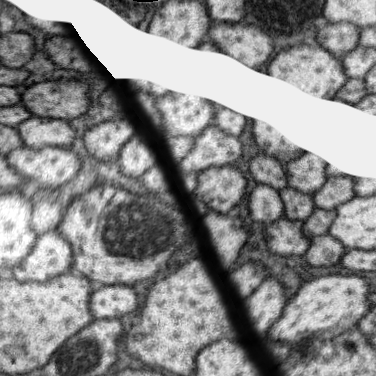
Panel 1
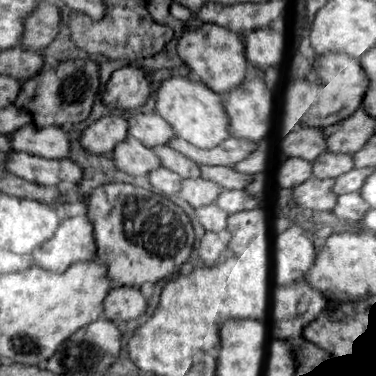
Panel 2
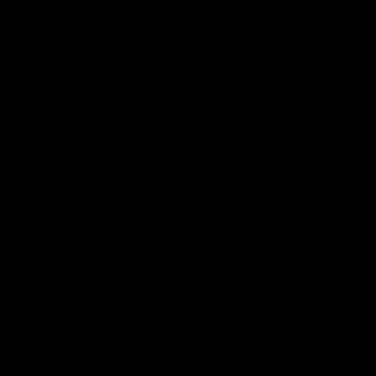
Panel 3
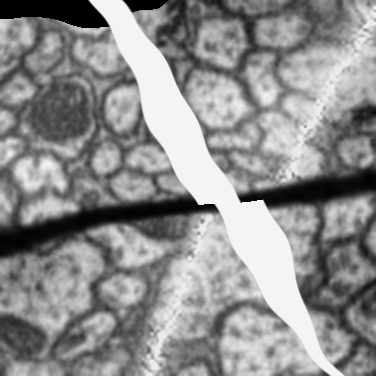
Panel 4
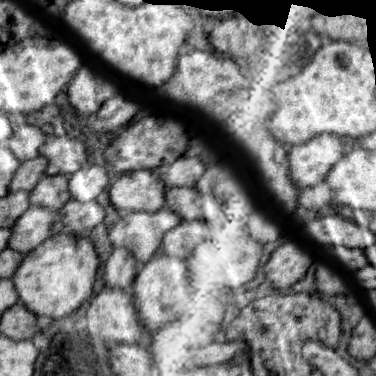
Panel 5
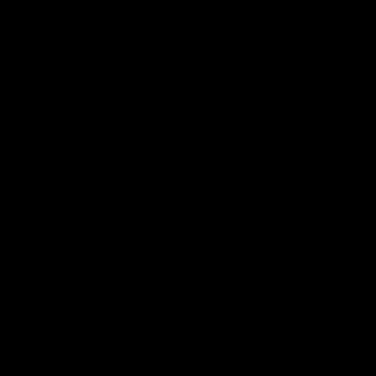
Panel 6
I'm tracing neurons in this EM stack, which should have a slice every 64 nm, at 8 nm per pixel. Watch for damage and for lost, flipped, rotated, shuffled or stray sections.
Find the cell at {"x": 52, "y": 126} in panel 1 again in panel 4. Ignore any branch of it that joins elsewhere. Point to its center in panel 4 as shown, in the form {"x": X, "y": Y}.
{"x": 31, "y": 173}

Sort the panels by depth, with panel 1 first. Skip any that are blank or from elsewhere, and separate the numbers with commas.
1, 5, 2, 4

